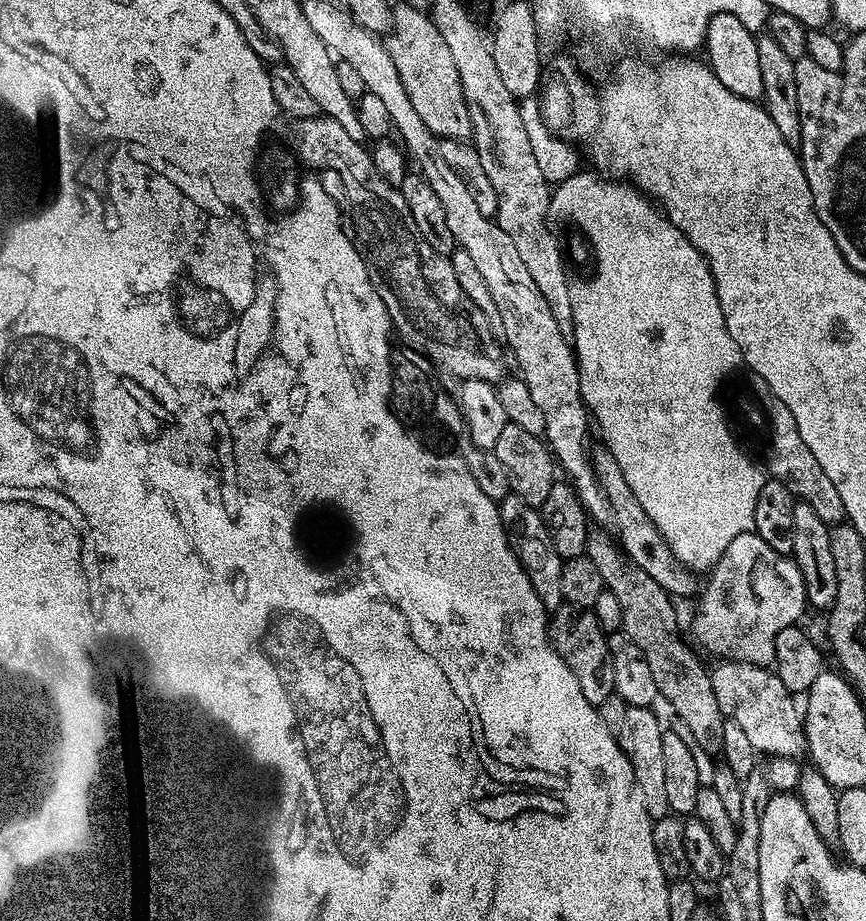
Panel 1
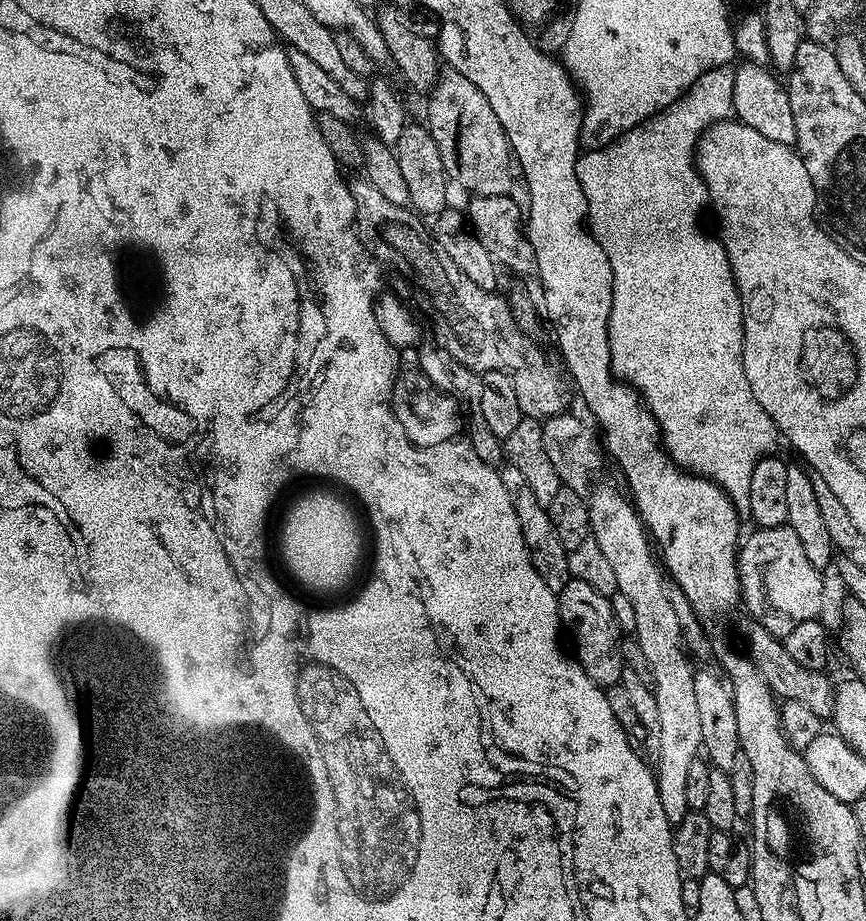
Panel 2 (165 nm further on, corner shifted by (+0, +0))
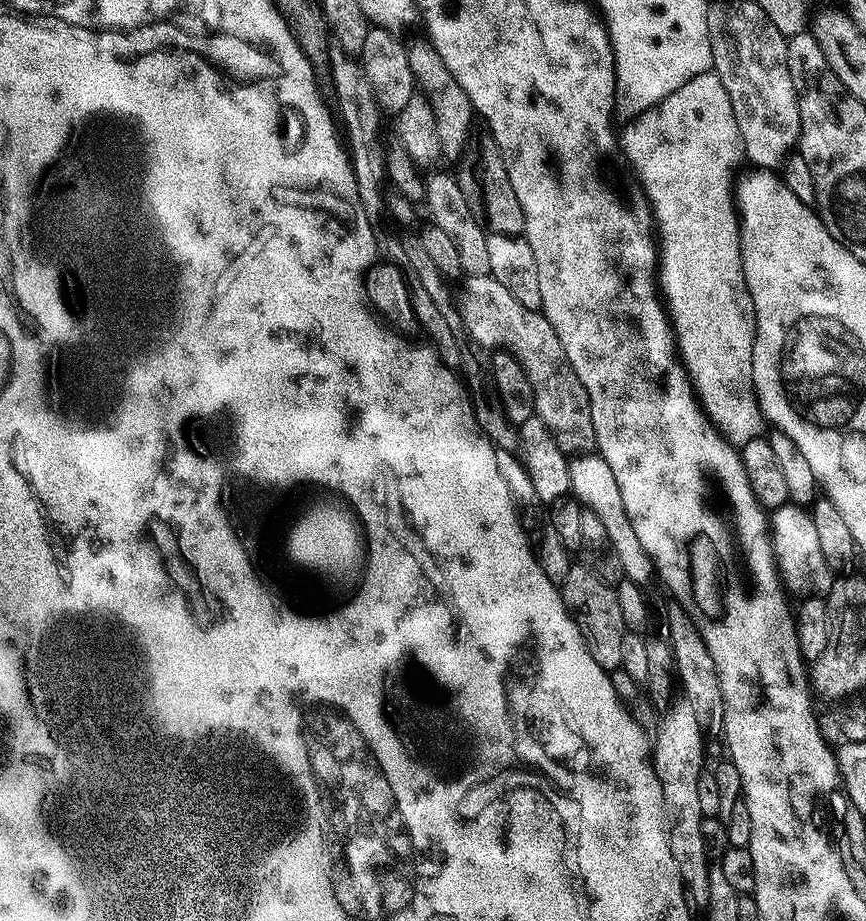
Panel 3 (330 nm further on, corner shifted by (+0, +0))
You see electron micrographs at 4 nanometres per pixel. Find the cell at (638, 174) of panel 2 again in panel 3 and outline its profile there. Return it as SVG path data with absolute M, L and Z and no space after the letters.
M714 70L703 72L690 82L678 86L674 94L666 94L654 105L634 119L623 125L624 133L618 136L618 144L622 149L622 156L632 163L636 176L640 179L639 187L642 189L648 207L652 212L654 221L654 232L658 237L658 288L662 293L663 303L666 305L668 319L672 326L672 334L676 338L678 355L683 363L684 369L688 371L688 379L691 380L696 399L700 401L700 407L708 415L709 420L720 430L720 435L732 444L743 446L751 440L759 440L765 435L766 421L764 412L760 408L760 402L756 398L756 390L752 386L752 351L756 341L756 315L754 314L754 302L750 298L750 290L746 286L746 278L742 270L742 254L740 253L740 222L738 209L734 203L734 175L732 167L736 159L741 159L742 145L740 143L740 131L738 122L734 118L734 106L730 102L730 94L726 94L726 86L722 86L722 78Z

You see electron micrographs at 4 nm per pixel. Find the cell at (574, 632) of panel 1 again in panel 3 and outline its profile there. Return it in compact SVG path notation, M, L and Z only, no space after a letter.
M580 562L573 563L566 578L558 585L560 596L590 650L590 658L606 670L615 670L622 665L622 638L626 631L622 622L622 610L613 585L608 584L591 567L583 568Z

